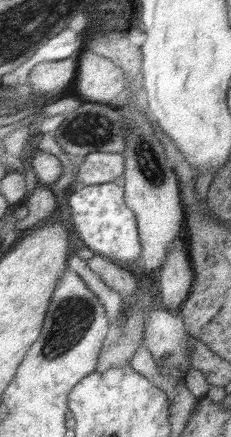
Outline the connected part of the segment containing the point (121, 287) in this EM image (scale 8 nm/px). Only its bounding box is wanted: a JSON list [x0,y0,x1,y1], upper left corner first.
[88,253,136,297]

